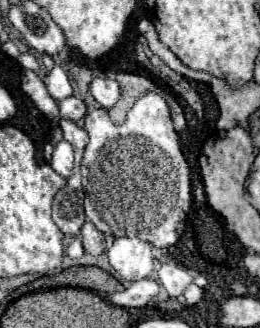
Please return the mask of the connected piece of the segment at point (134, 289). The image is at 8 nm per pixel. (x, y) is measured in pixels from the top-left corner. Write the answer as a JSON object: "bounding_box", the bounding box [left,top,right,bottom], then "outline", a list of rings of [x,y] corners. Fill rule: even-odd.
{"bounding_box":[104,278,160,308],"outline":[[[146,278],[140,282],[132,282],[122,292],[104,294],[104,300],[114,306],[122,306],[122,308],[142,308],[158,294],[158,290],[160,286],[154,280]]]}

